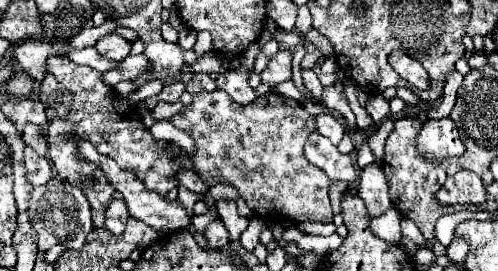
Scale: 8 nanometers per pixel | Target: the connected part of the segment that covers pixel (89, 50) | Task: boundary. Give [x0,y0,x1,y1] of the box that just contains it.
[64,47,116,71]

